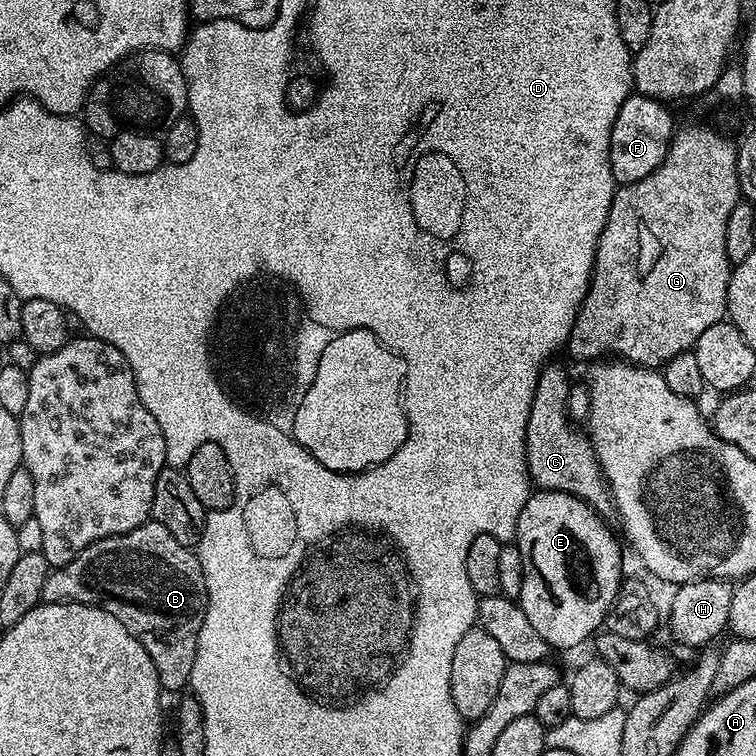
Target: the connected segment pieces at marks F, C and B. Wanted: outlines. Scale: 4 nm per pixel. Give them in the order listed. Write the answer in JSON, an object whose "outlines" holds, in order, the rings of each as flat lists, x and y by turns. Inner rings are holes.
{"outlines":[[[630,94,626,102,622,102,610,134,610,166,617,185,633,184,646,178,666,158,674,127,671,114,664,108,667,107,661,101,639,94]],[[549,362,536,379,534,402,530,402,530,418,526,422,526,466,528,479,537,489,546,492,565,492,584,500,601,514,613,511,612,493,604,481,604,471,596,457,591,439,568,417,566,398,570,379,564,368]],[[150,518,124,536,102,538,86,546,86,550,70,558,66,566,51,569,46,586,42,586,42,601,108,606,111,600,116,600,114,611,121,618,127,617,132,608,130,627,146,638,161,689,165,693,183,693,189,687,190,670,194,670,198,634,208,608,201,557,196,554,193,549,182,546,166,526]]]}

